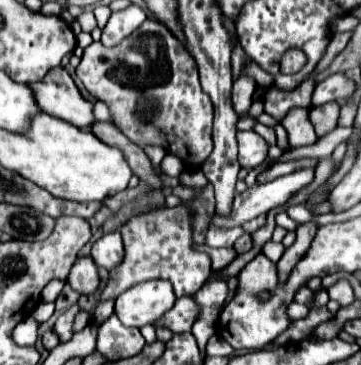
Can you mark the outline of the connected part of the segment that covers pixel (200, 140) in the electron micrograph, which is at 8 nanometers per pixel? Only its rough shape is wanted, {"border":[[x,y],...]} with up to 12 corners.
{"border":[[167,26],[85,48],[77,78],[119,130],[185,166],[213,102]]}

